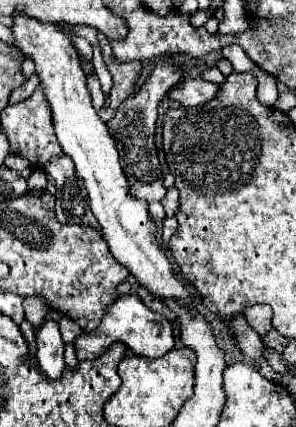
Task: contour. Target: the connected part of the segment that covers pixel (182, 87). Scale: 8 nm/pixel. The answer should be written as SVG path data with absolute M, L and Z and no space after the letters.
M186 79L168 91L168 99L178 101L184 107L194 107L210 101L218 91L218 85L204 79Z

